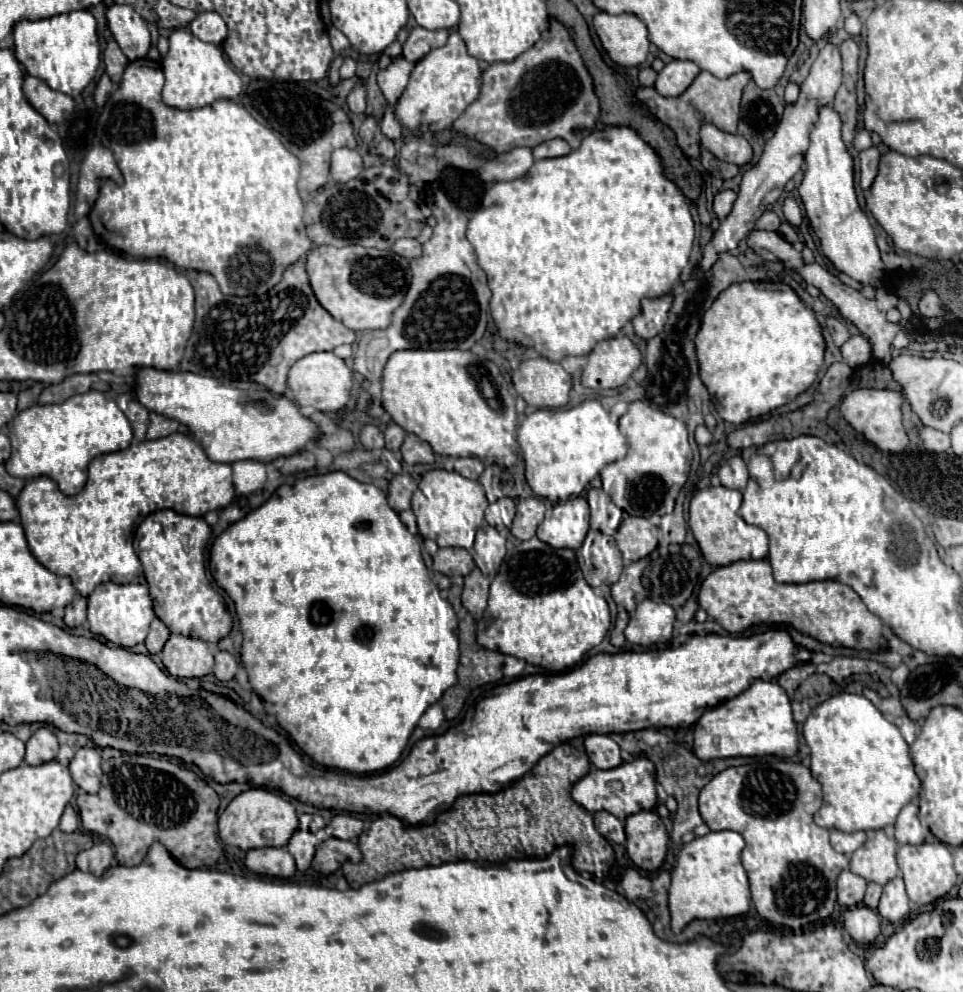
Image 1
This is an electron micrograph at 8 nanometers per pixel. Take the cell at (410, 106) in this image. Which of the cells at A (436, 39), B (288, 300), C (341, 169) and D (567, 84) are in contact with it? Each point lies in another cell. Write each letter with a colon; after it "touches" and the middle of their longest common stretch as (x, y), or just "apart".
A: touches (435, 48)
B: apart
C: apart
D: touches (473, 100)

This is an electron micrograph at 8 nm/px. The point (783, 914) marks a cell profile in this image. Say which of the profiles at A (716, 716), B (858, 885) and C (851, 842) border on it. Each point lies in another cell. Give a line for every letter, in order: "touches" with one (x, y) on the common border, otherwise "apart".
A: touches (784, 758)
B: touches (835, 886)
C: touches (834, 848)

